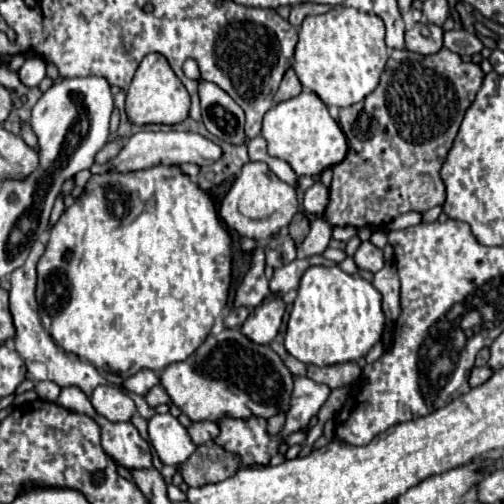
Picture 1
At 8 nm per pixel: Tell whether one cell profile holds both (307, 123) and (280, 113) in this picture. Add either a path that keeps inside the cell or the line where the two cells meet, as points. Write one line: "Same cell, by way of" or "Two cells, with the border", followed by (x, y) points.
Same cell, by way of (294, 118)

